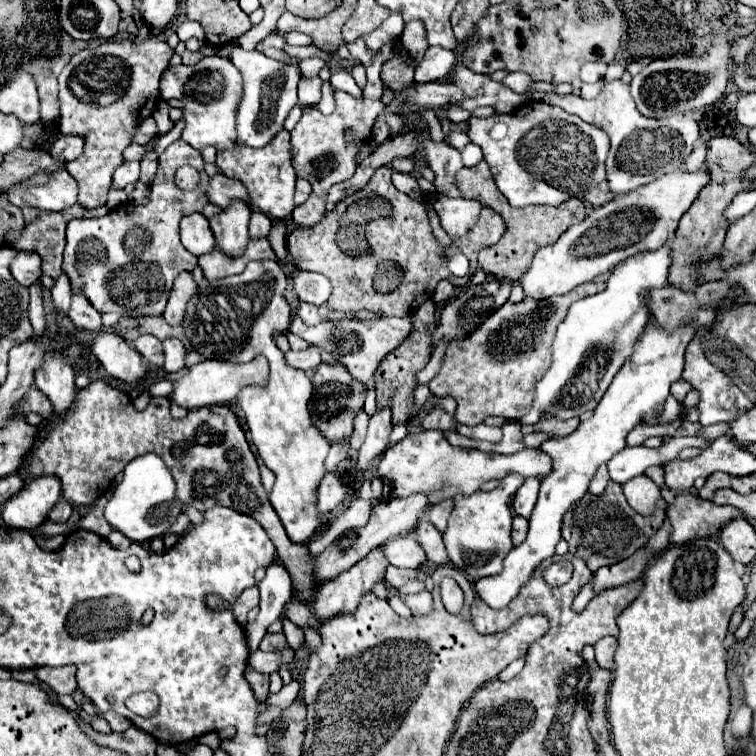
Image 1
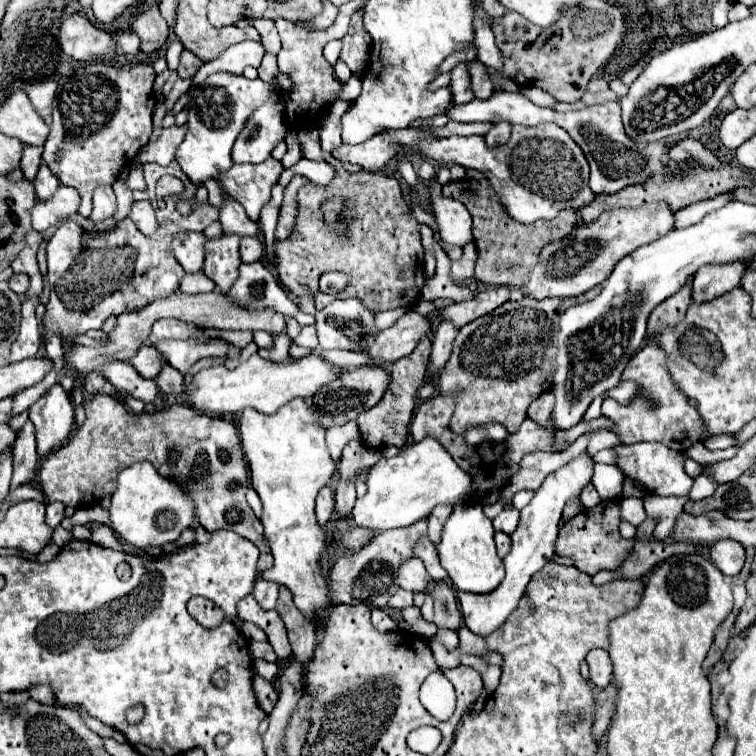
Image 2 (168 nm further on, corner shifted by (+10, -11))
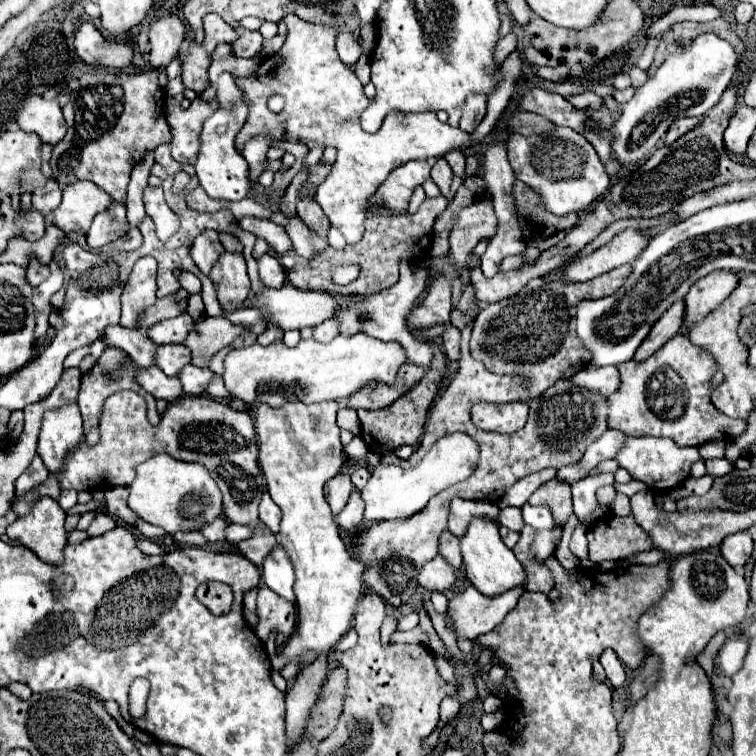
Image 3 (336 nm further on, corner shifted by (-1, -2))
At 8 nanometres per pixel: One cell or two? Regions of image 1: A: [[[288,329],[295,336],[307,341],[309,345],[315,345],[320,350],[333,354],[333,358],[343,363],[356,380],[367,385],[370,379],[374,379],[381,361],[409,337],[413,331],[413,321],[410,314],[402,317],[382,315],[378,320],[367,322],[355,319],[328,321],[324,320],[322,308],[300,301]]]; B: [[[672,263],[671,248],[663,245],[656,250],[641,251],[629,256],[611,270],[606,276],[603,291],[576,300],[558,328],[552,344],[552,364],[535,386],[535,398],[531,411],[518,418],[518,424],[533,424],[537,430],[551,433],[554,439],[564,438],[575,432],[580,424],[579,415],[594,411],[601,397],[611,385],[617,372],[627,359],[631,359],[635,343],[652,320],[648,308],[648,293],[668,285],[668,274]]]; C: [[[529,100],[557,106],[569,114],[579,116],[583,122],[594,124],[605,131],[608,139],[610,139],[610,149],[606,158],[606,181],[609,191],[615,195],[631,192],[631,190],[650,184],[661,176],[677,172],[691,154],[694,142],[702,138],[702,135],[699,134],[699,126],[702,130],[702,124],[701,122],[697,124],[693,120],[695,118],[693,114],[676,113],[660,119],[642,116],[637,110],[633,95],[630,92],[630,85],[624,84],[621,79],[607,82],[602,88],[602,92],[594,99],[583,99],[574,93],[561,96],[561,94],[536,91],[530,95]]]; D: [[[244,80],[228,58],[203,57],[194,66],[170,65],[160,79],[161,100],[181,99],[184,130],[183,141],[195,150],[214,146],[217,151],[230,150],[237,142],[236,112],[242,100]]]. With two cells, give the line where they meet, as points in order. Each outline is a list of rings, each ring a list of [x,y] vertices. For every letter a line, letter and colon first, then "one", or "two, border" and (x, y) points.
A: two, border (294, 314), (308, 326), (313, 326), (324, 320)
B: two, border (578, 417), (574, 416), (563, 419), (545, 412), (533, 424)
C: one
D: one

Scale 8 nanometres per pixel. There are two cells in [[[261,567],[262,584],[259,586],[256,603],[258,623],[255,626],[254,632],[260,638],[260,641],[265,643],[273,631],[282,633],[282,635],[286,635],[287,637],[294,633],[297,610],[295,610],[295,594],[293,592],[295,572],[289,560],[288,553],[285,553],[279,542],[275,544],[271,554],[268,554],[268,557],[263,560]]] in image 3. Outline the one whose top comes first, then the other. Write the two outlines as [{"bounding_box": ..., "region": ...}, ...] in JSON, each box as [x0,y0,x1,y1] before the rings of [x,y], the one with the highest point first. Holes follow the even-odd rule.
[{"bounding_box":[261,544,295,603],"region":[[[275,544],[275,547],[268,554],[261,565],[262,584],[268,586],[276,594],[286,598],[289,602],[295,603],[293,584],[295,572],[289,560],[288,553],[285,553],[282,545]]]},{"bounding_box":[254,584,297,643],"region":[[[264,584],[259,586],[256,609],[258,623],[254,632],[263,643],[273,631],[287,637],[294,633],[297,621],[295,603],[289,602]]]}]

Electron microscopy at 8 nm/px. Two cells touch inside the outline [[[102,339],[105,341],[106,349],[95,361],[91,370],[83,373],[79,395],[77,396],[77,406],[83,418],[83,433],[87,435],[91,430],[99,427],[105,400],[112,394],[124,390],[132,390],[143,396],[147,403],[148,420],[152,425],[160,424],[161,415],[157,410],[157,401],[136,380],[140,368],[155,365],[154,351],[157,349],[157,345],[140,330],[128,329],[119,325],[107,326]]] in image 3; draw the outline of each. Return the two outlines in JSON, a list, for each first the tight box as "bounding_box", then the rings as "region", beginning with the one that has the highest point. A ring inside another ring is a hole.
[{"bounding_box":[102,325,157,368],"region":[[[119,325],[107,326],[102,339],[105,345],[124,350],[139,368],[155,365],[154,351],[157,345],[140,330],[128,329]]]},{"bounding_box":[77,345,161,435],"region":[[[106,345],[106,349],[98,357],[98,360],[95,361],[91,370],[83,373],[79,395],[77,396],[77,406],[83,418],[83,433],[85,435],[99,427],[99,420],[102,415],[105,400],[111,397],[112,394],[124,390],[132,390],[140,394],[140,396],[143,396],[147,403],[148,420],[152,425],[160,424],[161,415],[157,410],[157,401],[136,380],[139,369],[138,365],[133,363],[132,358],[129,358],[124,350],[115,346]]]}]

